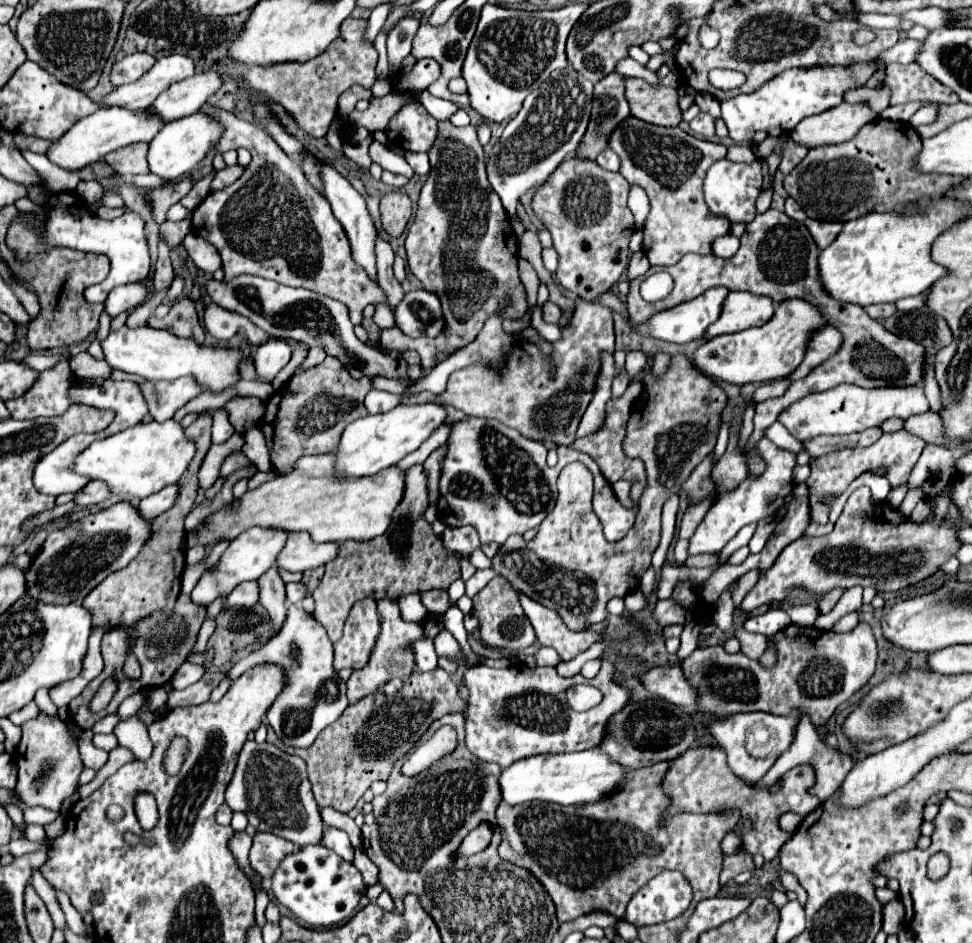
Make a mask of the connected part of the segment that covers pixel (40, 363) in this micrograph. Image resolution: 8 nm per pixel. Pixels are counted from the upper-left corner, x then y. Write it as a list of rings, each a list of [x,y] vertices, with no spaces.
[[[33,353],[29,355],[27,359],[23,359],[23,363],[31,365],[31,369],[35,371],[45,371],[45,369],[51,369],[53,365],[57,365],[59,361],[67,361],[69,359],[69,353]]]

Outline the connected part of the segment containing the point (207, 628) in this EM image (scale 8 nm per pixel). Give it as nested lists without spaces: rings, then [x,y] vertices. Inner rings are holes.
[[[209,617],[209,619],[205,619],[205,623],[203,623],[201,631],[199,631],[199,641],[197,641],[193,651],[203,651],[205,645],[207,645],[207,639],[213,635],[213,631],[215,631],[215,619]]]

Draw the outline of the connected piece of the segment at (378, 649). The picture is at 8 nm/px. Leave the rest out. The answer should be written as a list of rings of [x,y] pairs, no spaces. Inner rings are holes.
[[[385,597],[385,599],[377,601],[377,611],[381,615],[379,641],[375,643],[375,651],[373,651],[367,667],[363,667],[359,671],[353,671],[349,681],[347,681],[349,703],[357,703],[357,701],[361,701],[363,697],[367,697],[367,695],[371,695],[375,691],[381,691],[383,685],[391,681],[391,677],[399,677],[399,679],[405,681],[413,673],[413,669],[415,669],[415,653],[413,653],[411,645],[413,645],[413,641],[425,637],[423,627],[419,623],[407,623],[407,621],[401,619],[397,601]],[[391,669],[393,669],[393,673],[391,673]]]

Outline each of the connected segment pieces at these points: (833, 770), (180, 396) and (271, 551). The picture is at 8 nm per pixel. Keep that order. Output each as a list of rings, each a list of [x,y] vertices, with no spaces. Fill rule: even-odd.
[[[801,713],[799,717],[801,717],[801,723],[799,723],[799,727],[797,727],[797,735],[795,735],[793,745],[775,761],[775,765],[767,771],[767,775],[765,775],[761,781],[757,781],[757,785],[771,785],[775,779],[779,779],[779,777],[785,773],[785,769],[793,769],[793,767],[799,765],[799,763],[809,763],[809,765],[815,769],[815,775],[817,775],[817,785],[815,785],[813,793],[815,793],[821,801],[825,801],[825,799],[839,787],[839,781],[851,771],[855,759],[853,759],[849,753],[841,753],[839,749],[833,749],[833,747],[825,745],[825,743],[819,739],[819,735],[815,735],[815,727],[813,727],[811,719],[809,719],[807,715],[803,715],[803,713]]]
[[[175,379],[171,383],[139,383],[141,393],[149,405],[149,413],[155,421],[167,421],[189,399],[199,395],[199,387],[191,379]]]
[[[251,527],[245,529],[239,537],[235,537],[231,541],[231,545],[227,547],[227,551],[221,555],[219,565],[213,573],[205,573],[199,583],[195,585],[191,591],[191,597],[197,605],[207,607],[217,595],[225,597],[227,591],[233,591],[235,585],[239,585],[241,581],[255,581],[259,579],[259,575],[263,575],[267,569],[271,569],[279,557],[279,551],[285,547],[287,543],[287,531],[281,529],[263,529],[263,527]]]

